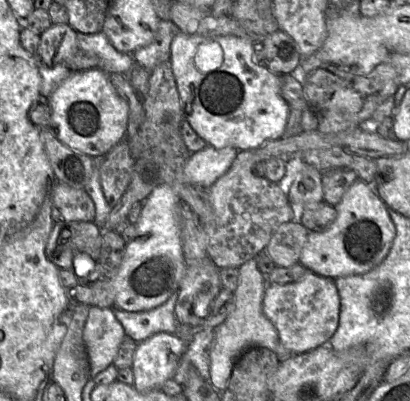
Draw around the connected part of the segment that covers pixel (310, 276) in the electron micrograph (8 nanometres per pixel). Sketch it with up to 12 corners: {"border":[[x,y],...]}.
{"border":[[309,270],[267,284],[262,309],[285,351],[328,344],[334,279]]}

